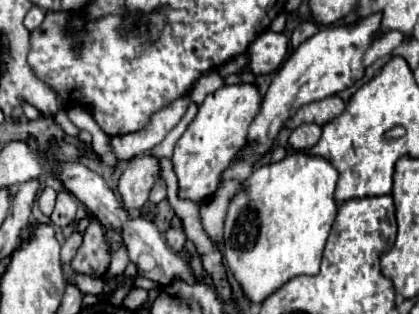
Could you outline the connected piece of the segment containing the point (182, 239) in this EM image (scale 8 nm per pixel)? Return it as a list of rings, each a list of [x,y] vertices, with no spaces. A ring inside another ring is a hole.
[[[178,217],[172,219],[172,227],[166,231],[166,243],[168,247],[172,247],[172,251],[180,253],[184,249],[184,243],[186,243],[186,235],[184,235],[184,229],[182,229],[182,223]]]

